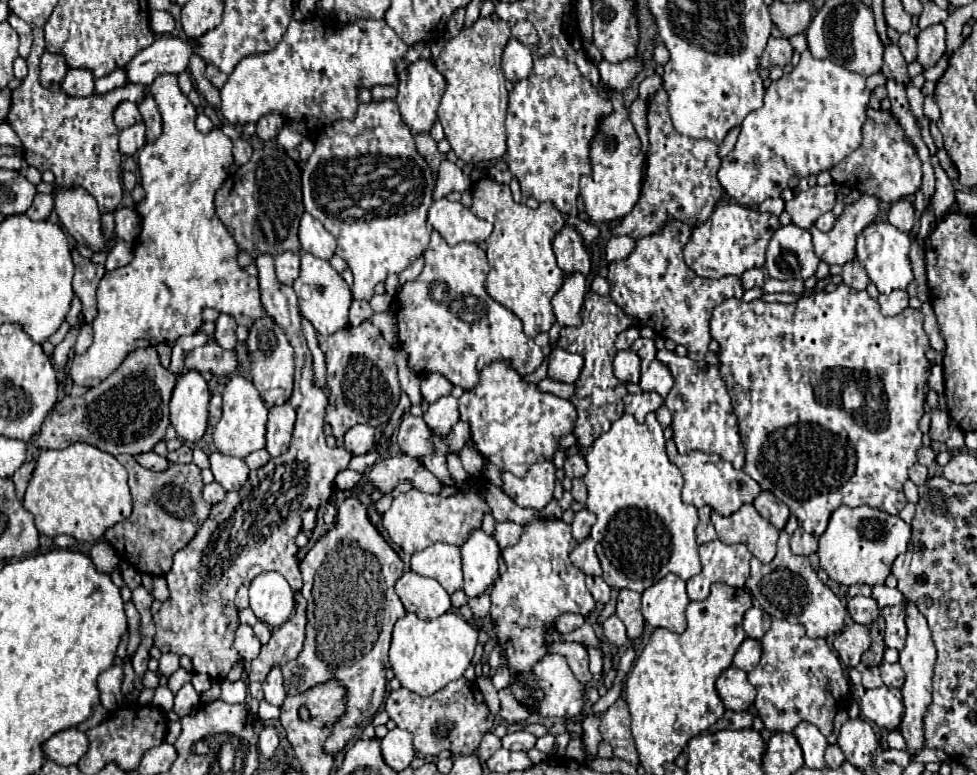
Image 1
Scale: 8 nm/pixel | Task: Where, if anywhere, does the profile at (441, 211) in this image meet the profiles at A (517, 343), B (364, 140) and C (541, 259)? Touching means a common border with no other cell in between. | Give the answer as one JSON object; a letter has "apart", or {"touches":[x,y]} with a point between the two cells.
{"A":{"touches":[457,243]},"B":{"touches":[427,215]},"C":{"touches":[486,221]}}

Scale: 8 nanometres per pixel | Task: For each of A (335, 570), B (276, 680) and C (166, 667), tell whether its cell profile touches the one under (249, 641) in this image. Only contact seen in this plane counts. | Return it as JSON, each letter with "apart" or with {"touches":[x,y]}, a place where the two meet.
{"A":"apart","B":"apart","C":"apart"}

